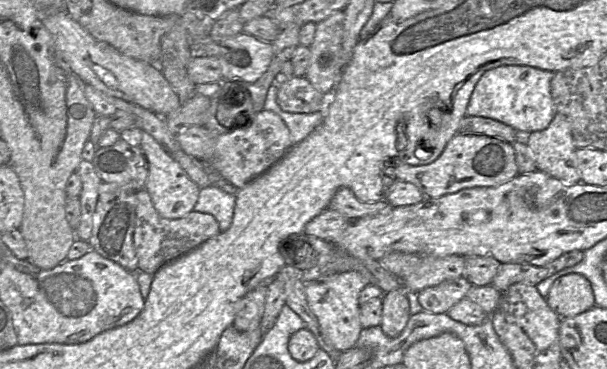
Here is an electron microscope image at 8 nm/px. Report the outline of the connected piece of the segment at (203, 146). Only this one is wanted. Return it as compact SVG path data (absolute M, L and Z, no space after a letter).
M267 110L255 113L249 126L229 133L212 133L204 126L192 126L176 137L182 151L206 162L237 189L242 189L267 171L292 146L286 124L276 113Z

